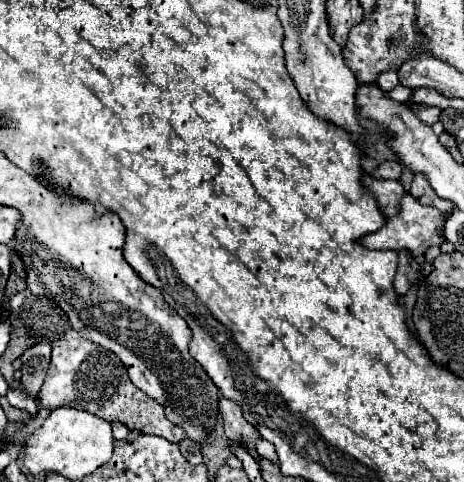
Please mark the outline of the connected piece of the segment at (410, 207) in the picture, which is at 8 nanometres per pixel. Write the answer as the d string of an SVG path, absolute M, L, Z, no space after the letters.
M407 194L407 198L403 198L401 212L395 218L387 218L383 228L363 236L361 242L371 250L411 250L415 256L423 256L431 246L441 246L445 242L443 226L447 216L447 212L441 212L435 206L425 206L419 202L419 198Z

